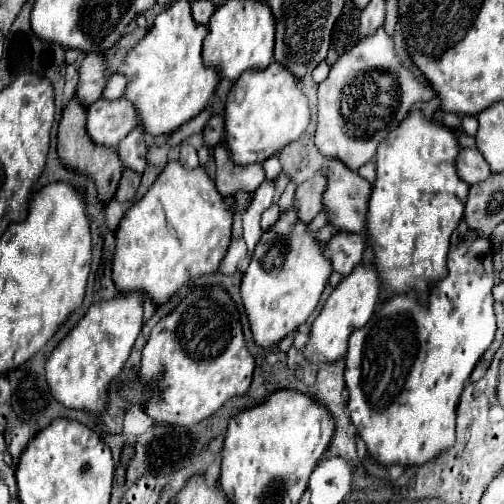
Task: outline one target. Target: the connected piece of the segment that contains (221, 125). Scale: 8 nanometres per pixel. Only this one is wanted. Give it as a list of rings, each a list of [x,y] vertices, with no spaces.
[[[217,113],[207,121],[207,125],[203,129],[203,139],[211,147],[225,141],[225,117],[223,117],[223,113]]]

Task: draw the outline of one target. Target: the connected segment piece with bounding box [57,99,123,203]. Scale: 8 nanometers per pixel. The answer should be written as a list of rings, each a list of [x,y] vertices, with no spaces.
[[[71,99],[63,111],[63,117],[61,117],[61,123],[59,123],[59,143],[57,143],[57,151],[59,151],[59,157],[61,161],[71,167],[71,169],[77,169],[89,177],[93,177],[95,185],[97,185],[97,195],[101,201],[111,201],[115,197],[115,191],[117,191],[117,185],[119,185],[119,179],[121,179],[121,171],[123,171],[123,163],[119,161],[119,155],[117,151],[113,151],[111,147],[105,147],[105,145],[97,145],[91,141],[91,137],[87,135],[87,129],[85,129],[85,121],[87,121],[87,111],[85,107],[77,101],[77,99]]]

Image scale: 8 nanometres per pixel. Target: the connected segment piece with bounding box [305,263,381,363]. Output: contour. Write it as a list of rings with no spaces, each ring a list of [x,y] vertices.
[[[361,263],[345,279],[341,279],[341,283],[333,289],[333,293],[325,301],[319,317],[311,327],[311,337],[307,343],[305,357],[311,363],[315,363],[317,357],[323,357],[325,361],[337,361],[339,357],[343,357],[347,353],[349,335],[355,329],[361,329],[373,315],[375,305],[379,301],[379,289],[381,289],[381,281],[377,277],[373,263]]]

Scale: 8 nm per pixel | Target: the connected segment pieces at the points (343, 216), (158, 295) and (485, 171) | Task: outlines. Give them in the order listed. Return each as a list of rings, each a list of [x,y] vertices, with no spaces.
[[[327,159],[323,173],[327,173],[323,205],[331,215],[333,227],[347,233],[365,233],[371,183],[359,177],[357,171],[347,169],[337,159]]]
[[[169,161],[145,197],[137,201],[119,223],[117,247],[113,255],[113,281],[117,289],[123,293],[139,291],[151,297],[155,303],[165,303],[189,279],[217,271],[231,241],[231,225],[235,213],[233,205],[235,199],[223,197],[203,167],[189,171],[179,161]]]
[[[461,149],[457,159],[457,173],[469,185],[477,185],[491,175],[489,165],[483,161],[477,149]]]

